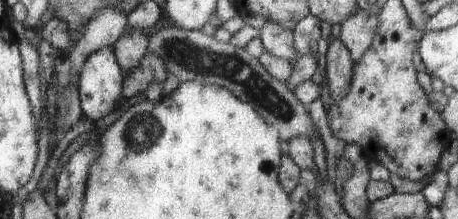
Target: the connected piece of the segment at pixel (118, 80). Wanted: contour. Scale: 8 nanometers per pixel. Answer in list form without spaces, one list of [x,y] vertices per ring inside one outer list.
[[[115,48],[93,52],[85,62],[79,84],[85,115],[98,121],[117,110],[124,100],[125,79]]]

